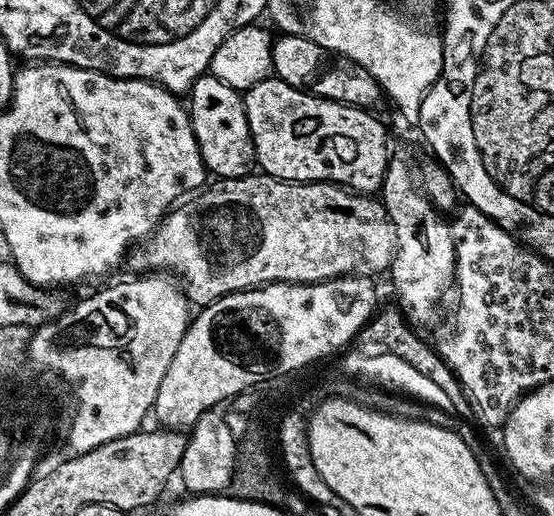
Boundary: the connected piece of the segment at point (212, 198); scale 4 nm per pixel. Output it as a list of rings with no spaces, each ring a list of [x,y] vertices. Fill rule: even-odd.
[[[247,172],[241,178],[224,178],[211,181],[209,185],[197,191],[193,196],[187,197],[181,204],[175,205],[162,217],[162,221],[155,226],[154,231],[146,235],[141,242],[129,251],[128,266],[130,262],[134,272],[179,274],[182,277],[183,283],[181,282],[181,285],[184,287],[187,299],[195,307],[201,308],[207,306],[210,302],[216,301],[217,298],[223,298],[226,294],[231,294],[237,290],[250,290],[254,286],[264,286],[267,282],[324,282],[327,278],[340,278],[349,275],[351,272],[357,271],[354,270],[357,266],[367,266],[370,270],[385,271],[390,265],[393,253],[394,232],[390,225],[390,219],[386,217],[386,207],[382,205],[381,201],[370,196],[363,196],[331,181],[283,182],[282,179],[274,178],[271,174]]]

